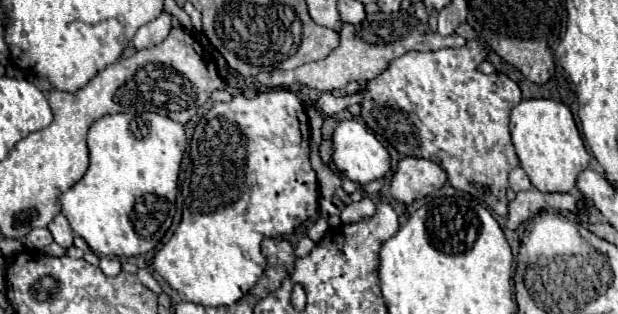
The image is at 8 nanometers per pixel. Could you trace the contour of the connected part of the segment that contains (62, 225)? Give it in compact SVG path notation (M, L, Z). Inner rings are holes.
M58 214L58 216L56 216L52 222L50 222L48 230L52 232L52 236L54 236L54 242L58 242L62 248L70 248L70 246L72 246L74 232L72 232L72 228L70 228L70 224L68 224L66 216Z

